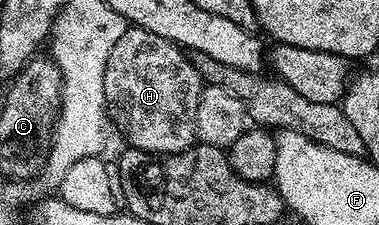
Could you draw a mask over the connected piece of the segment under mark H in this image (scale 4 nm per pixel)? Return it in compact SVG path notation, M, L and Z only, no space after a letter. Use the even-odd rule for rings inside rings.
M127 27L116 47L112 47L112 55L108 55L108 67L104 67L106 116L113 128L115 125L126 136L125 144L129 148L145 153L179 153L195 144L196 107L200 107L203 88L202 76L190 61L187 50L160 35L152 35L147 29Z

